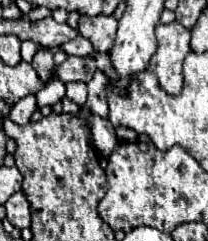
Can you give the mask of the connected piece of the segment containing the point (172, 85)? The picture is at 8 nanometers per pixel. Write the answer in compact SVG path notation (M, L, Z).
M175 20L171 24L157 24L155 34L159 48L153 54L147 70L151 70L159 78L159 84L167 94L175 96L183 88L181 64L185 56L191 52L189 48L191 32Z

